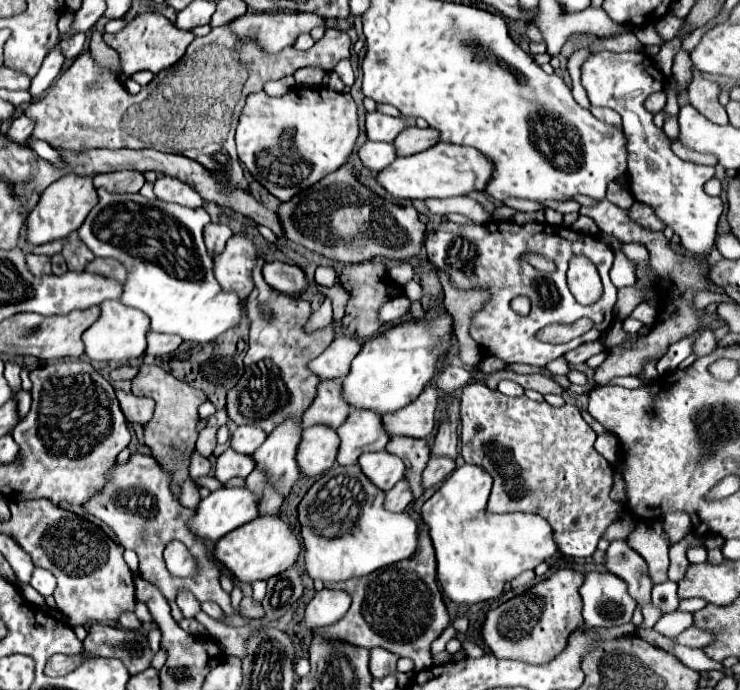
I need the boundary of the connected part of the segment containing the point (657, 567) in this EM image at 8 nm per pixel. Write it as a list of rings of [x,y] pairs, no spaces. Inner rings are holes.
[[[659,520],[653,522],[637,522],[635,532],[627,538],[627,542],[633,546],[635,552],[639,552],[647,566],[649,574],[655,584],[667,580],[667,566],[669,566],[669,548],[671,540],[665,534]]]

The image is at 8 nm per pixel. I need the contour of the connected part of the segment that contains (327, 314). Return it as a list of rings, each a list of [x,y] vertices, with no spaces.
[[[325,298],[323,304],[321,304],[321,308],[311,316],[311,320],[307,324],[307,330],[319,330],[319,328],[331,324],[331,320],[333,320],[331,318],[331,300]]]

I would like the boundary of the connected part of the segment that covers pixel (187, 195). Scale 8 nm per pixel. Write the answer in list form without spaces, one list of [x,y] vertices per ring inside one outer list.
[[[159,176],[159,182],[155,184],[155,196],[163,202],[175,202],[189,208],[201,208],[205,206],[205,200],[193,190],[191,186],[185,186],[185,182],[169,176]]]

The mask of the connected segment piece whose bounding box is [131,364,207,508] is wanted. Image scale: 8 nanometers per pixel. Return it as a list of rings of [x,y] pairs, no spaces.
[[[143,364],[139,368],[139,374],[131,380],[131,384],[133,384],[131,392],[135,396],[149,396],[155,400],[155,414],[143,426],[145,444],[149,446],[153,456],[157,460],[161,460],[161,464],[175,462],[177,468],[173,468],[171,488],[183,506],[197,508],[197,502],[201,500],[201,496],[199,496],[199,486],[189,476],[189,464],[191,464],[191,454],[195,452],[195,442],[197,442],[197,434],[199,434],[197,426],[199,426],[201,418],[197,414],[197,408],[199,408],[199,404],[203,404],[207,400],[205,394],[197,388],[191,388],[187,382],[173,378],[163,368],[147,366],[147,364]]]

